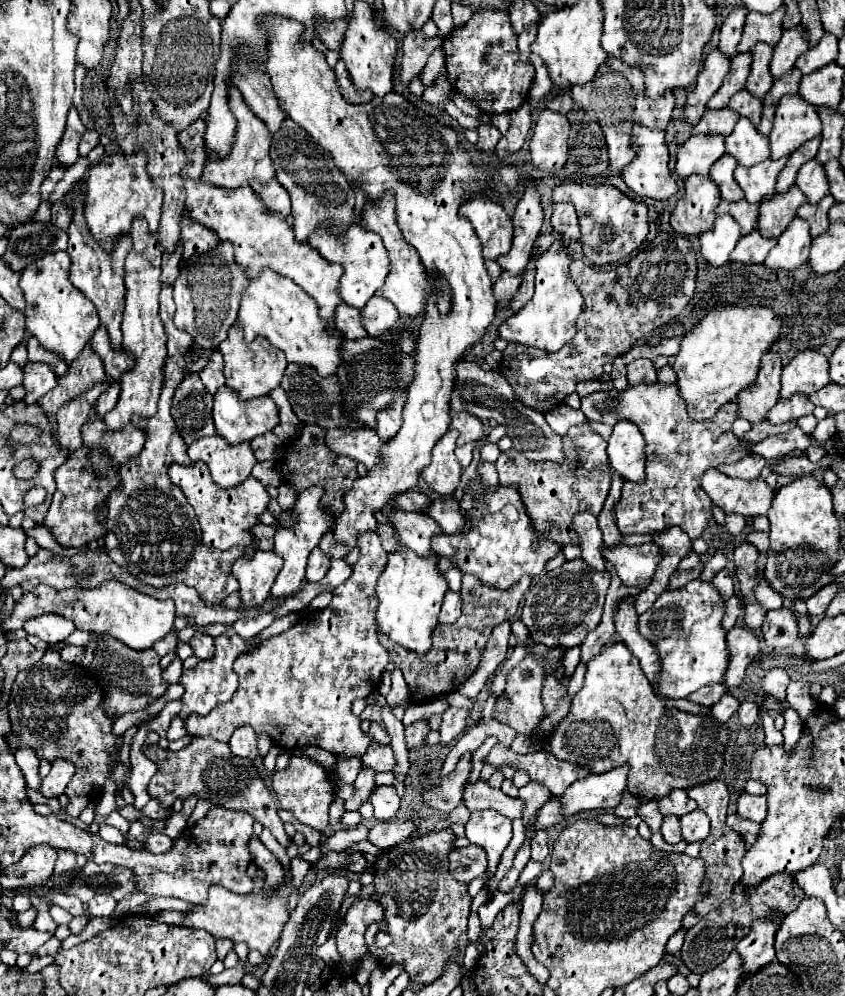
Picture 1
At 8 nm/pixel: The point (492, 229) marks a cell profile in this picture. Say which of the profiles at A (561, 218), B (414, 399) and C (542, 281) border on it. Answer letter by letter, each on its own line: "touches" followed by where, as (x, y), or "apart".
A: apart
B: touches (472, 226)
C: apart

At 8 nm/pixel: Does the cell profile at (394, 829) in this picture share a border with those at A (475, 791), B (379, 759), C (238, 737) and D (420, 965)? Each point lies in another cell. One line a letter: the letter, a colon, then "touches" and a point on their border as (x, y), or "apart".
A: apart
B: apart
C: apart
D: touches (394, 846)

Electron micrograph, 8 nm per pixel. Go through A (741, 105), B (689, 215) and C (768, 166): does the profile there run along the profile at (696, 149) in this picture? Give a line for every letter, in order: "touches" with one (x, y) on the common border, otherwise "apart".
A: apart
B: touches (697, 174)
C: apart

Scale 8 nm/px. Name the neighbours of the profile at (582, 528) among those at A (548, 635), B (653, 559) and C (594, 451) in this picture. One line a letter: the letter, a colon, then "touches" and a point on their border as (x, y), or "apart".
A: touches (589, 566)
B: touches (602, 554)
C: touches (572, 522)

